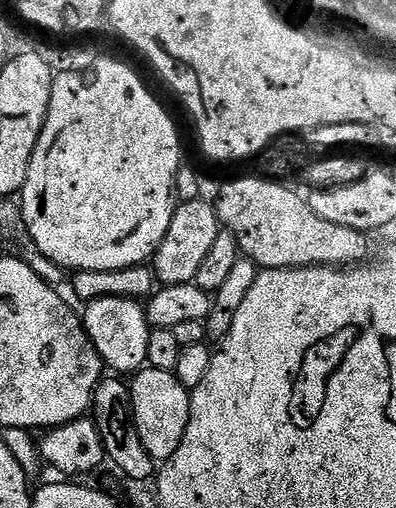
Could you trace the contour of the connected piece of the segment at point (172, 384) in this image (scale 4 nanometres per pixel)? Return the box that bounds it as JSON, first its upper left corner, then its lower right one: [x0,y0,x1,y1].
[130,366,191,462]

